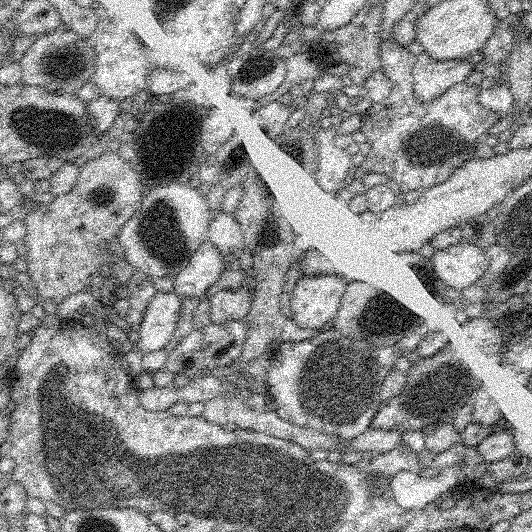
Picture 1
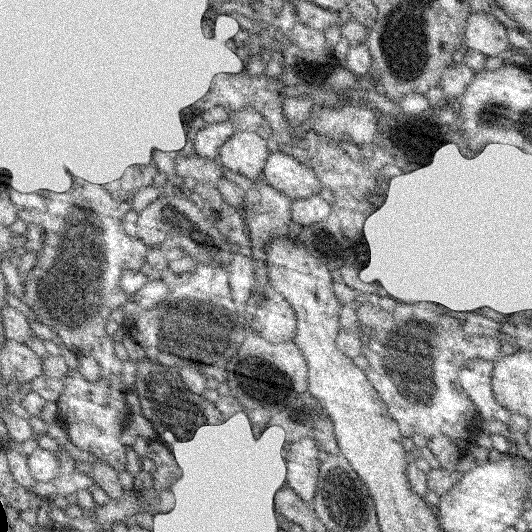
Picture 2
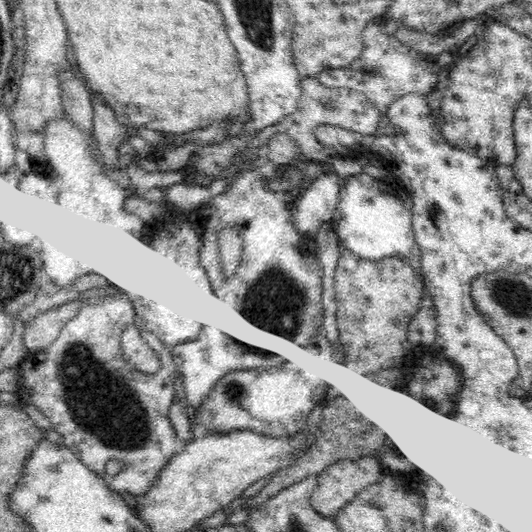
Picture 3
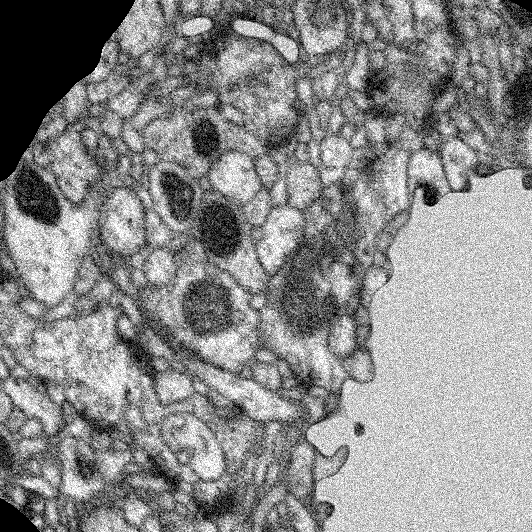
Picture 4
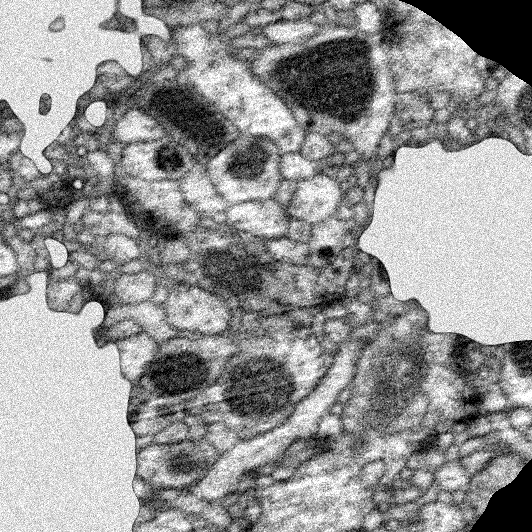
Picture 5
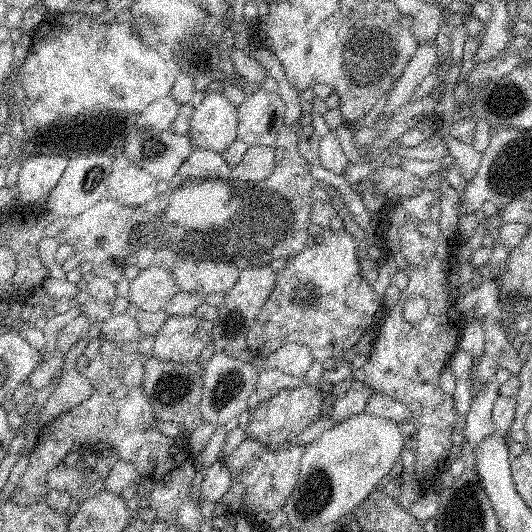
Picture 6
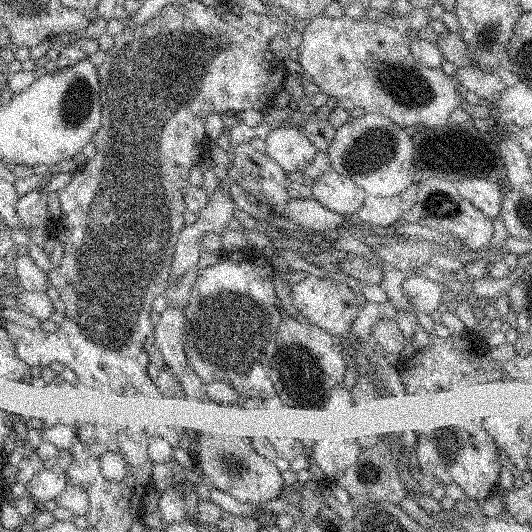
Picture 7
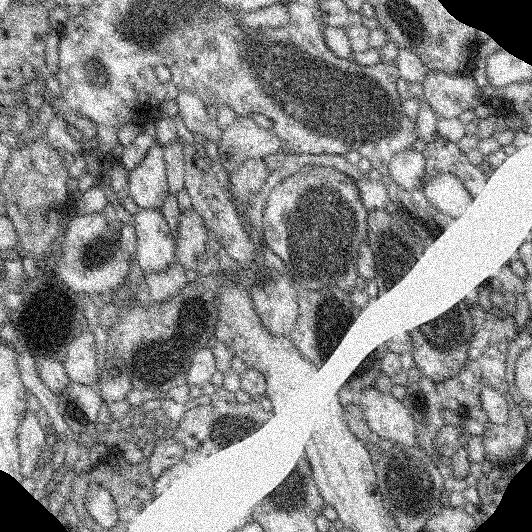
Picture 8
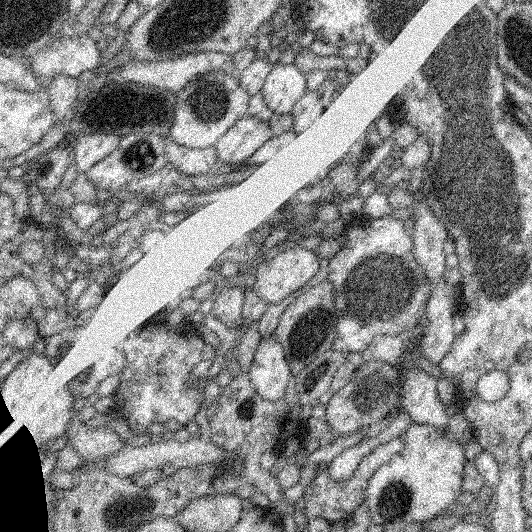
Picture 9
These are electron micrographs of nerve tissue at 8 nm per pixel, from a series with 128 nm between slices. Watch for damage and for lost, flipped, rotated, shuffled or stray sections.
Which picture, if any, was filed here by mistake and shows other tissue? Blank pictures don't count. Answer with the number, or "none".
3

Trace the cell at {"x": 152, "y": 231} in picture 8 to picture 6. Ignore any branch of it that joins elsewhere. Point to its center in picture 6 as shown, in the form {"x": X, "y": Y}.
{"x": 205, "y": 164}

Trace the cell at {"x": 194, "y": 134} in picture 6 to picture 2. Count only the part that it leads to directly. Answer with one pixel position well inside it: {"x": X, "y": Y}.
{"x": 244, "y": 153}

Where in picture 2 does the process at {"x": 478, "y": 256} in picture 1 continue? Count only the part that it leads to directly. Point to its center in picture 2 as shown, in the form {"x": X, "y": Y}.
{"x": 302, "y": 460}

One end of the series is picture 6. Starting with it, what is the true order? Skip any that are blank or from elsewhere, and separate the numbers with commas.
6, 4, 5, 9, 7, 1, 8, 2

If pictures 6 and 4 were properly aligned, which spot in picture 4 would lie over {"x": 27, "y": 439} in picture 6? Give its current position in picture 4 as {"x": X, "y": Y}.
{"x": 249, "y": 0}

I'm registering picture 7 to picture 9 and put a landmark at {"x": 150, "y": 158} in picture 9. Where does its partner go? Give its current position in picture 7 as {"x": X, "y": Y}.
{"x": 429, "y": 208}

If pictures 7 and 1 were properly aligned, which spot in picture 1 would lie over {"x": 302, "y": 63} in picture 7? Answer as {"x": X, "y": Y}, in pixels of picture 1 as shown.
{"x": 69, "y": 307}

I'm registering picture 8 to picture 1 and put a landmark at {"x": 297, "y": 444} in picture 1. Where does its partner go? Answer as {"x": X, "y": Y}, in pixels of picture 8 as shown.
{"x": 326, "y": 154}

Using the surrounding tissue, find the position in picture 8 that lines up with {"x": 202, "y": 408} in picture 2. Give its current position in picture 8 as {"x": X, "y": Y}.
{"x": 382, "y": 281}

